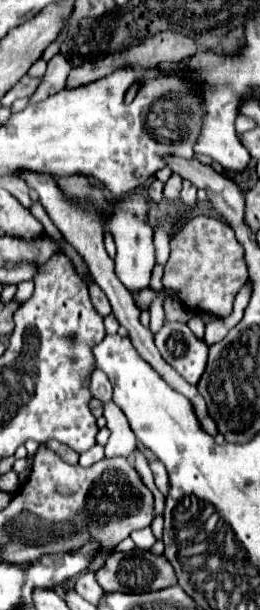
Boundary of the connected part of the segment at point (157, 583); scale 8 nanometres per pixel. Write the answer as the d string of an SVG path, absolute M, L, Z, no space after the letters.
M134 550L134 552L112 552L106 558L106 564L96 572L98 584L104 592L122 592L122 594L142 594L162 590L166 586L176 584L174 568L164 556L154 556L150 550Z

